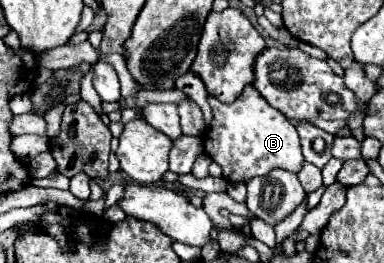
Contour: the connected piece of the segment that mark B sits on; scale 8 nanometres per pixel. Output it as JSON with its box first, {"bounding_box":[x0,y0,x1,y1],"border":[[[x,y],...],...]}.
{"bounding_box":[203,86,303,184],"border":[[[247,86],[233,104],[221,104],[209,96],[213,108],[213,126],[203,136],[205,154],[223,168],[227,182],[247,184],[255,176],[267,176],[275,168],[299,172],[303,168],[303,154],[297,128],[275,108],[271,108],[253,86]]]}

